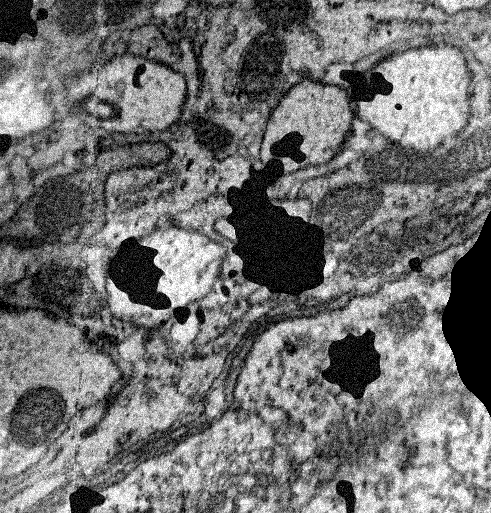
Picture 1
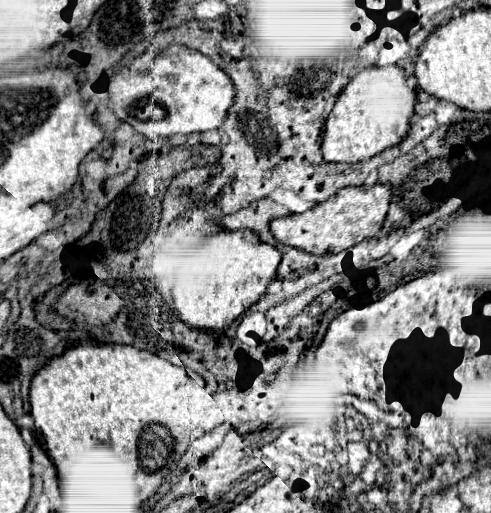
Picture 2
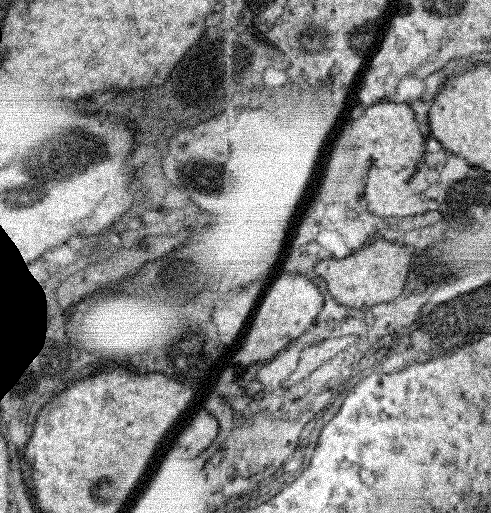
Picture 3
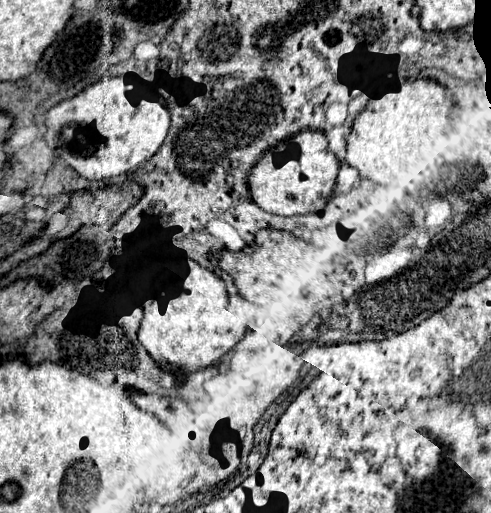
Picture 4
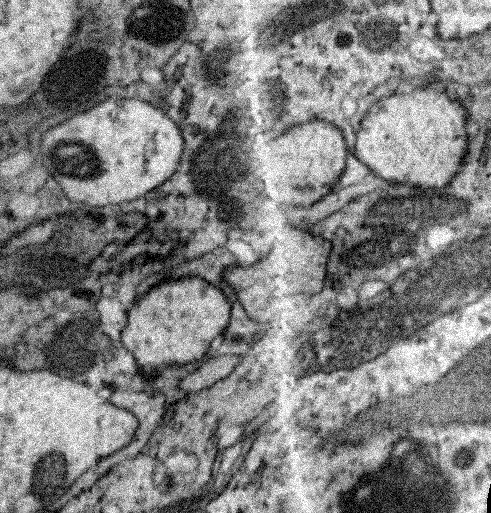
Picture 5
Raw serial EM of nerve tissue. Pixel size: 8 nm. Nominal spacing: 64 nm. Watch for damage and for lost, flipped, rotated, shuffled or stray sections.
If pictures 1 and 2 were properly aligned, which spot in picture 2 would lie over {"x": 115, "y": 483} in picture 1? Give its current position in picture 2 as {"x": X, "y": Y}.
{"x": 245, "y": 508}

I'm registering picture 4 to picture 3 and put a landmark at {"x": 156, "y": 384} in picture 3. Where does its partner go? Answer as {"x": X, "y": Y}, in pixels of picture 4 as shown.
{"x": 49, "y": 376}

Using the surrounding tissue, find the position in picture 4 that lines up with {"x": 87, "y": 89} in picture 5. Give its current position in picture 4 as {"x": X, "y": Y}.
{"x": 80, "y": 64}

